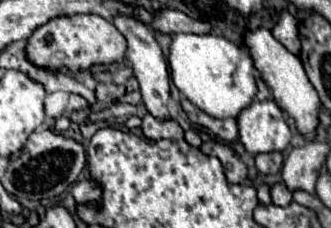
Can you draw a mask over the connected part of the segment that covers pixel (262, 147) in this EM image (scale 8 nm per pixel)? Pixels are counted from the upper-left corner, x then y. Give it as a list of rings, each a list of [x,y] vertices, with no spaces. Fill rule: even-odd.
[[[255,100],[239,118],[239,138],[251,154],[283,150],[291,142],[291,130],[275,102]]]

